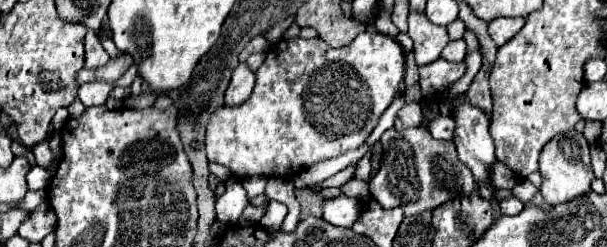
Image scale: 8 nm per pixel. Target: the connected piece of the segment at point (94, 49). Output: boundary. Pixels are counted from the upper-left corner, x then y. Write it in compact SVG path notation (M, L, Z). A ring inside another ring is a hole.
M94 30L86 32L86 68L100 68L102 64L106 64L110 60L110 56L106 54L106 50L102 48L98 36L94 34Z

